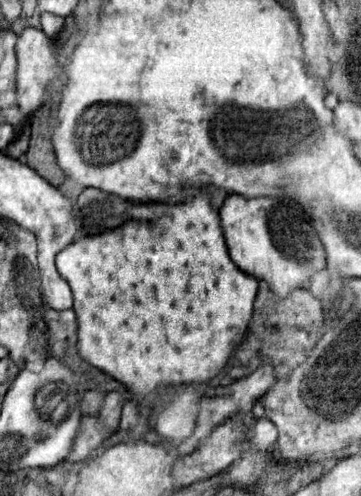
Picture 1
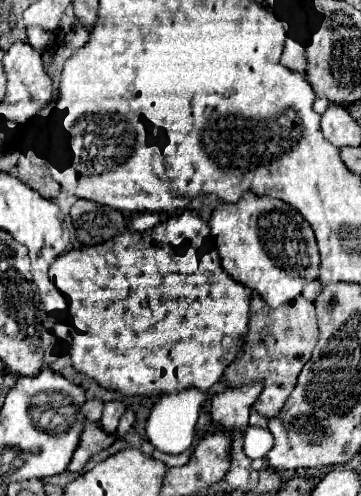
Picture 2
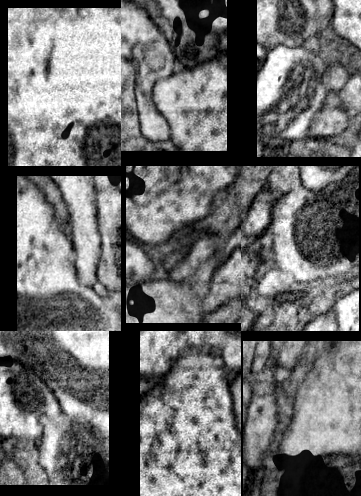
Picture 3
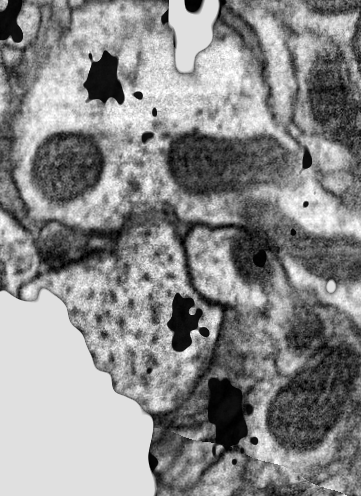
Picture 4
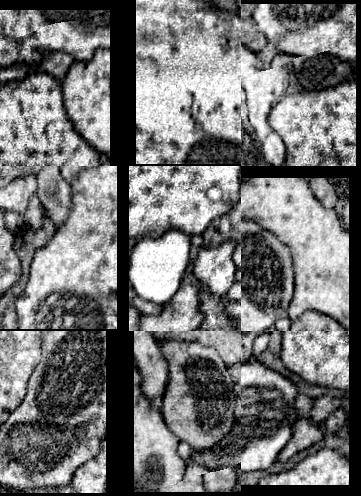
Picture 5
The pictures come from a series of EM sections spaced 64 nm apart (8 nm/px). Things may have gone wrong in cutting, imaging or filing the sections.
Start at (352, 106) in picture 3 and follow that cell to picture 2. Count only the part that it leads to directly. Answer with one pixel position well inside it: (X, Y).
(109, 422)

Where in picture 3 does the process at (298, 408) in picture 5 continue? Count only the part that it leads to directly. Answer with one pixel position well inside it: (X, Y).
(334, 77)

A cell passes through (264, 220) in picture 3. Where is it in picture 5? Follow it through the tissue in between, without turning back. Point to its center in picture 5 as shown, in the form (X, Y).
(215, 267)

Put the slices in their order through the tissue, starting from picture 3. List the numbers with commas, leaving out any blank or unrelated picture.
3, 4, 1, 2, 5

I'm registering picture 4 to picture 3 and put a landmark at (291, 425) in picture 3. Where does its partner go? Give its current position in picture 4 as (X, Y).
(21, 105)

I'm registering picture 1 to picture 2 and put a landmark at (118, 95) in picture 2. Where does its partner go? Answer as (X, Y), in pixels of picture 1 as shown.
(130, 84)

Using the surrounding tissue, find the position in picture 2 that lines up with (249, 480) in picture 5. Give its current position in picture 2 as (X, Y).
(47, 484)

